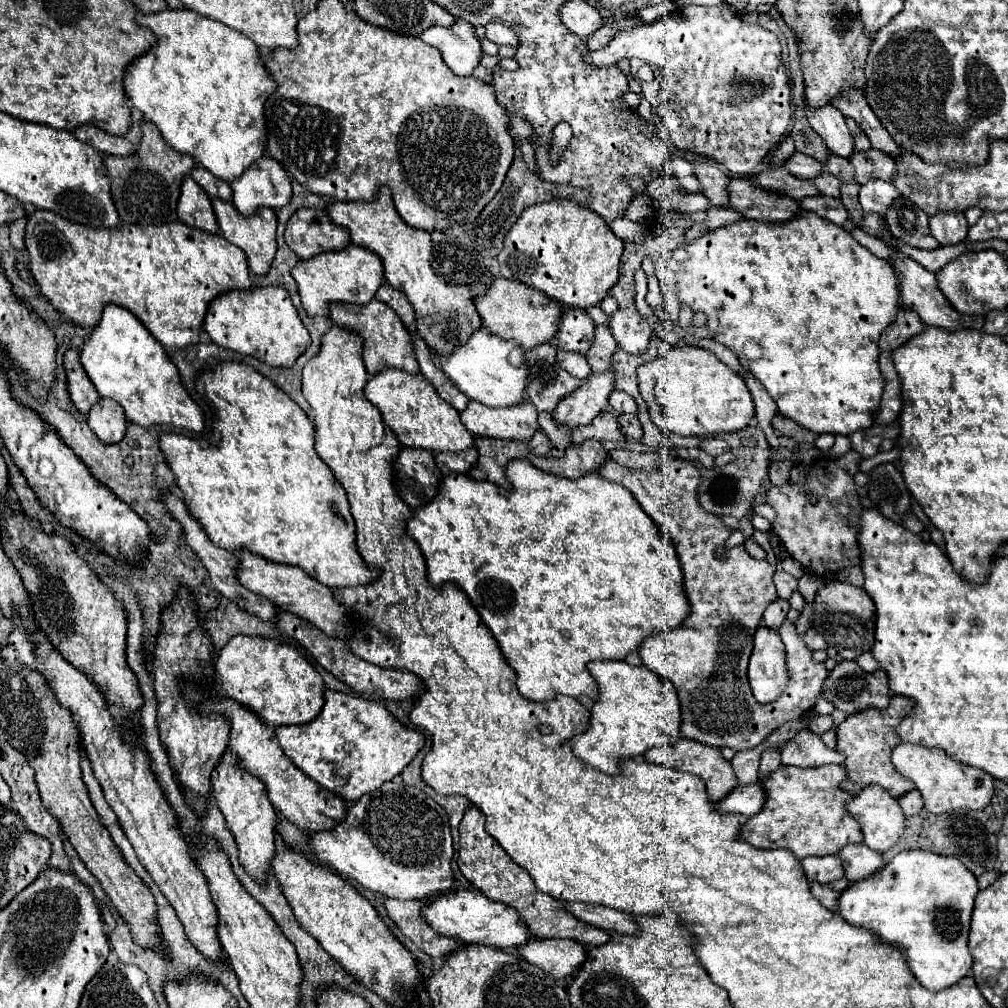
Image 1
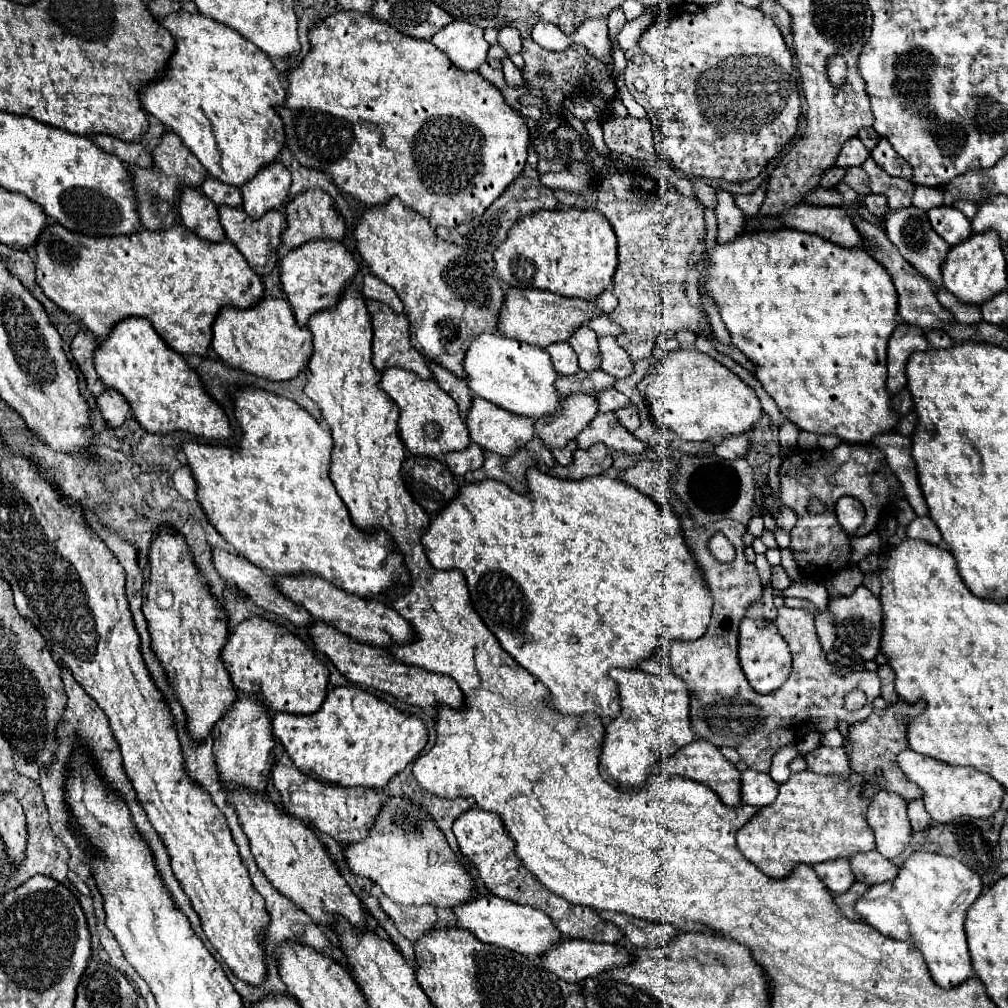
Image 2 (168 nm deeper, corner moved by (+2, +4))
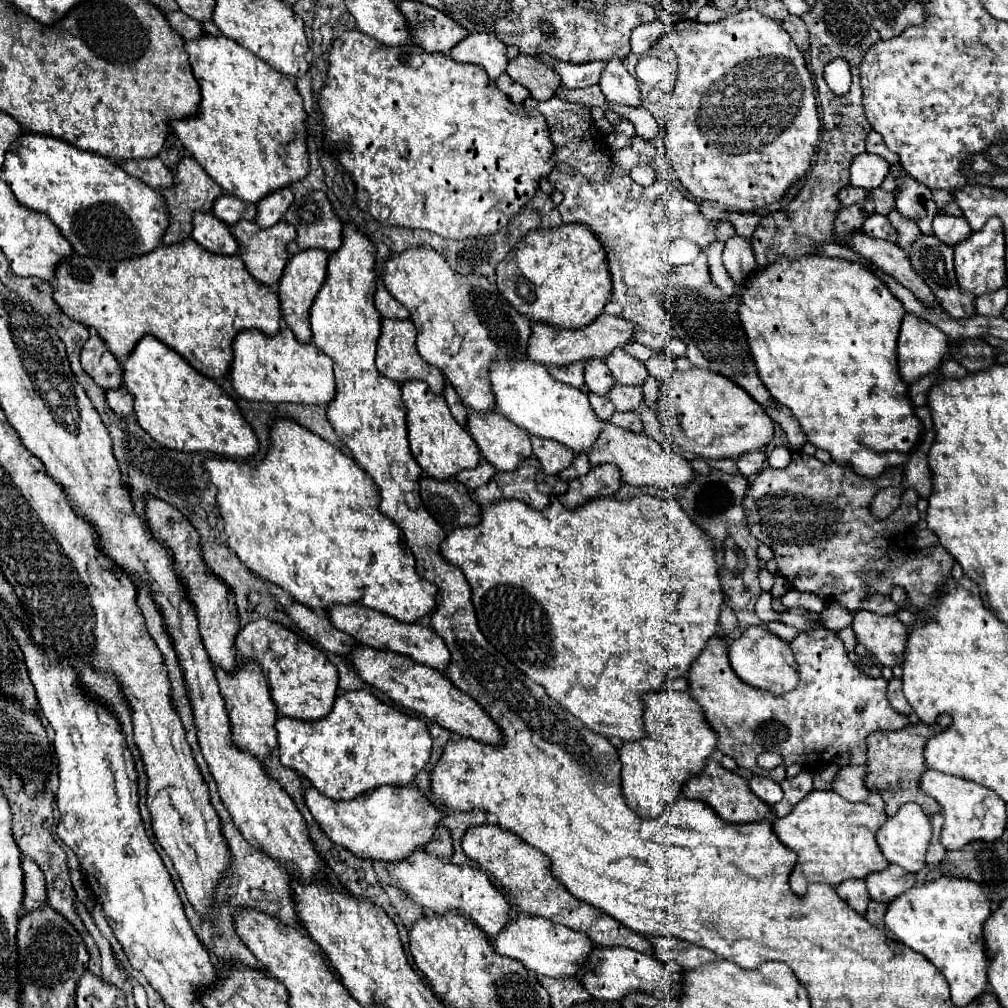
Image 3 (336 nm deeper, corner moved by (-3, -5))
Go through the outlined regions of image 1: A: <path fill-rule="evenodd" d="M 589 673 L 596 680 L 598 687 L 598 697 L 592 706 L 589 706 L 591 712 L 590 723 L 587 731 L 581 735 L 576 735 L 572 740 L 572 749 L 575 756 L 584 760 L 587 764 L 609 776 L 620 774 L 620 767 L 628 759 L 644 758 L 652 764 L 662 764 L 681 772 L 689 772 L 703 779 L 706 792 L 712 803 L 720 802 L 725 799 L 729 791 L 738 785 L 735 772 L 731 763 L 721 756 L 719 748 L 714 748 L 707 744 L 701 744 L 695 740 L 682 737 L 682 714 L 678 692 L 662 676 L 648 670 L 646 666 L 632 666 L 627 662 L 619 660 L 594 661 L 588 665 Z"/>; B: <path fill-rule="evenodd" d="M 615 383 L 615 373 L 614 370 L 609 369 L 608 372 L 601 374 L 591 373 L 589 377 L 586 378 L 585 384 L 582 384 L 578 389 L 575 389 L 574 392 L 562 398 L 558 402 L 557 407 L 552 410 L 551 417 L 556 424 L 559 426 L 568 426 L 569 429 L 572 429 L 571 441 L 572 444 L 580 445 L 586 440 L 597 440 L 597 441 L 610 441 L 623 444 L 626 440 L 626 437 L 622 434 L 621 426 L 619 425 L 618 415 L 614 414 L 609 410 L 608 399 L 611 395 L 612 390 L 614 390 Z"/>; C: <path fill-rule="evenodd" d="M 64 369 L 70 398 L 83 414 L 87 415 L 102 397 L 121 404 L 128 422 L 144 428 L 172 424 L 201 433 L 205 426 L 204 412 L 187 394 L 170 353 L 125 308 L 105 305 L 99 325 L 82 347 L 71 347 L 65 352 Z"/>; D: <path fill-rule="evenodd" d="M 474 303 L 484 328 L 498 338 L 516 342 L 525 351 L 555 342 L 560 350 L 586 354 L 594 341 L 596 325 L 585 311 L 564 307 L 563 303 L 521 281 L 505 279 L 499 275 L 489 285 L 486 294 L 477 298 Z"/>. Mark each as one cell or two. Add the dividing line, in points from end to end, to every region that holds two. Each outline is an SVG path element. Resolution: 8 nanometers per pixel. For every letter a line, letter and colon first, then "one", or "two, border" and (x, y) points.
A: two, border (682, 737), (672, 745), (651, 747), (643, 757)
B: two, border (608, 410), (603, 410), (589, 423), (572, 429)
C: two, border (81, 348), (79, 350), (80, 363), (100, 396)
D: two, border (566, 307), (558, 322), (555, 341)

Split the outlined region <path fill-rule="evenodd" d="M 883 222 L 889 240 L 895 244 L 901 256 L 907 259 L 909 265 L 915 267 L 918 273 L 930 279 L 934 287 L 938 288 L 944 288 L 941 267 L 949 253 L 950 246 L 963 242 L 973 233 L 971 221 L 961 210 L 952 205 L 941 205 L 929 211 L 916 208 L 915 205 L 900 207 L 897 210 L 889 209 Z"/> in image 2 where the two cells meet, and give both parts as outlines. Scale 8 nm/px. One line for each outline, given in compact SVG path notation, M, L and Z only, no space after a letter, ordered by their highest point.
M915 205L900 207L897 210L890 210L883 219L884 230L891 242L903 258L907 259L909 265L915 267L918 273L930 279L934 287L944 288L941 277L943 261L950 250L950 244L940 238L939 234L932 230L927 211L916 208Z
M941 205L927 211L932 230L950 246L966 240L972 231L971 221L954 206Z

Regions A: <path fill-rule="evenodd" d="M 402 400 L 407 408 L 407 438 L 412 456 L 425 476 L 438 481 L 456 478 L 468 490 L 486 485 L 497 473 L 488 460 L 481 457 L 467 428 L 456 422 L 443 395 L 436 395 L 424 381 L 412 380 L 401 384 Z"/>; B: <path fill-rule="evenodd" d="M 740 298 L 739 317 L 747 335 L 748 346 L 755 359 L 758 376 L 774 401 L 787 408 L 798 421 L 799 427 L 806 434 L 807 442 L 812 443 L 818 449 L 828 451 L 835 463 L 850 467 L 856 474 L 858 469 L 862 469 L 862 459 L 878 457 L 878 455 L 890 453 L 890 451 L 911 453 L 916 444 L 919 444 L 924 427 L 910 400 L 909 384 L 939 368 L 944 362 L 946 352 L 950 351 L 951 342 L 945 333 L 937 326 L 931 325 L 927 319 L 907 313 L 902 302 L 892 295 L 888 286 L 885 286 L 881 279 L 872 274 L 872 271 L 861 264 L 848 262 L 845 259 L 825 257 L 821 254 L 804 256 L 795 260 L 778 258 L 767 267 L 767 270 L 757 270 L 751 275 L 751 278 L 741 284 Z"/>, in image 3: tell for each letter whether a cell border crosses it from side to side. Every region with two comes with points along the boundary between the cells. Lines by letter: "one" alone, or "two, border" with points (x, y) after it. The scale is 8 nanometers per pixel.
A: two, border (482, 457), (475, 466), (461, 470), (455, 477)
B: two, border (906, 312), (903, 315), (896, 336), (896, 361), (899, 375), (908, 384)

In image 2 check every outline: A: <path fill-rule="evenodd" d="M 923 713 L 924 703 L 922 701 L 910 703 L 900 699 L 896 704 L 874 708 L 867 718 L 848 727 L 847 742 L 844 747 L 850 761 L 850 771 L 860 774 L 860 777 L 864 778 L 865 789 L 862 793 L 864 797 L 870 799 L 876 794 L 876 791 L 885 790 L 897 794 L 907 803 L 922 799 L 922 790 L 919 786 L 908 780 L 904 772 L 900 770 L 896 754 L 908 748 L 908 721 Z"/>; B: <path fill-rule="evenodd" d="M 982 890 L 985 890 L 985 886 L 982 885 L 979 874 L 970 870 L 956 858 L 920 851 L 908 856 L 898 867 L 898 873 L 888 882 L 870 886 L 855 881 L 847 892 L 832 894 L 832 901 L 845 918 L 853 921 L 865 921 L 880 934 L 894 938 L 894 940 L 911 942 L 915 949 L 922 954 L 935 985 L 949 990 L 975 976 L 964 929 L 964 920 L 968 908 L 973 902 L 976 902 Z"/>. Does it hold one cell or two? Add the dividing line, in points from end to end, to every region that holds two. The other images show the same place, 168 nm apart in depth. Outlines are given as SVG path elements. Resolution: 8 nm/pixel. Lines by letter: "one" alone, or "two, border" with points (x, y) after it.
A: one
B: two, border (868, 885), (853, 904), (854, 911), (861, 919)

